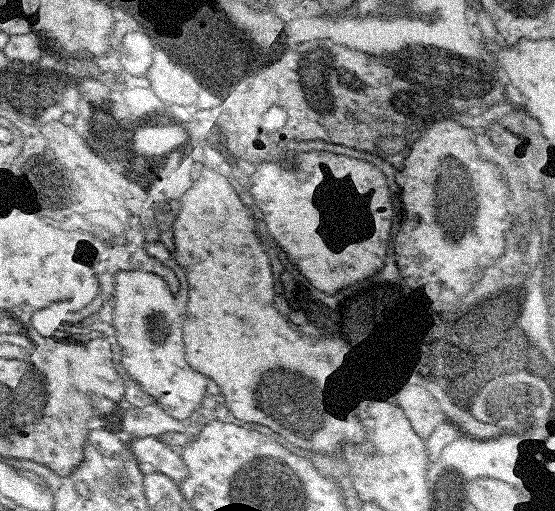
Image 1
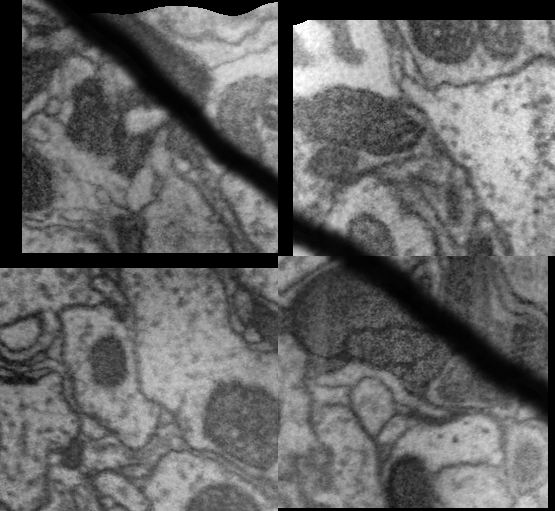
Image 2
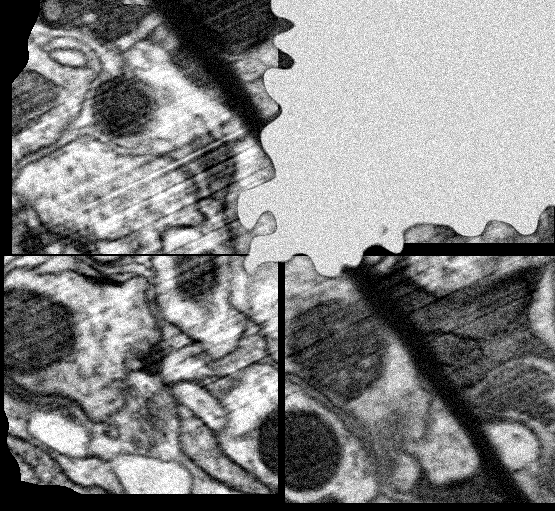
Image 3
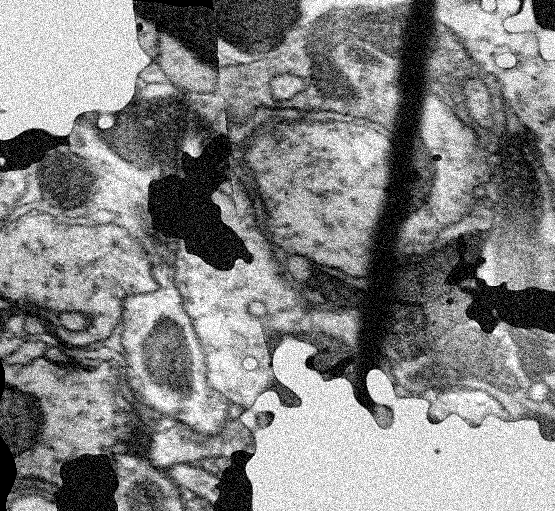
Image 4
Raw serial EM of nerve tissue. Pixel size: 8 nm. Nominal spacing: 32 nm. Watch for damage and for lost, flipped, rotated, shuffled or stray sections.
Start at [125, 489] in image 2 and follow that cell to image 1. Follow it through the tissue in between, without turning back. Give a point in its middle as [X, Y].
[150, 450]

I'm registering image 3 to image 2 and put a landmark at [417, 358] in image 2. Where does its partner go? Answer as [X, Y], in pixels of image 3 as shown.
[462, 363]

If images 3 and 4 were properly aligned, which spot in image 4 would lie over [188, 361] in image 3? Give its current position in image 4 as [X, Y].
[177, 444]

